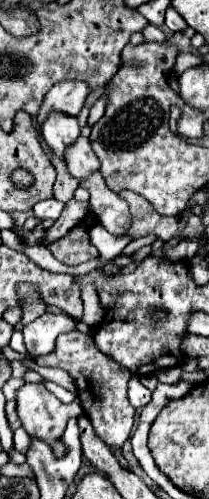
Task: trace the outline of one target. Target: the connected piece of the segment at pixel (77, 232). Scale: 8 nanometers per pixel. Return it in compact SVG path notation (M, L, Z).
M92 214L88 218L84 218L78 226L74 226L64 238L54 240L48 246L50 252L68 266L78 266L82 262L98 258L98 250L90 244L90 238L88 238L86 226L90 226L90 224L98 224L98 220Z

